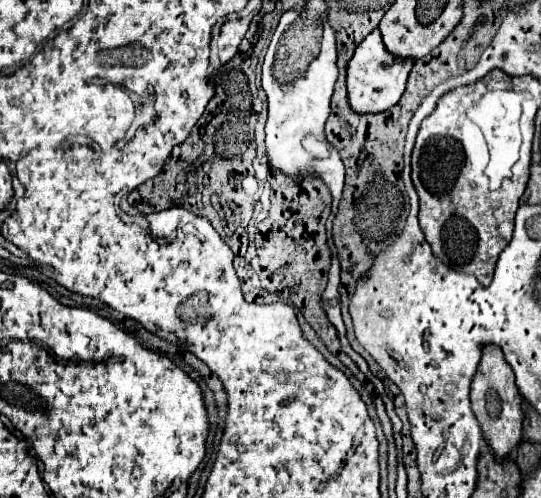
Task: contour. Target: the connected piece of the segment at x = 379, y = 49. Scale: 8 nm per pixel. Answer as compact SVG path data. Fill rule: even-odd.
M375 29L355 49L353 59L347 65L347 99L349 99L349 107L355 113L361 113L361 115L363 113L387 111L389 107L393 107L401 99L411 67L413 67L411 59L397 59L385 49L385 45L381 41L381 33L379 33L379 29Z

